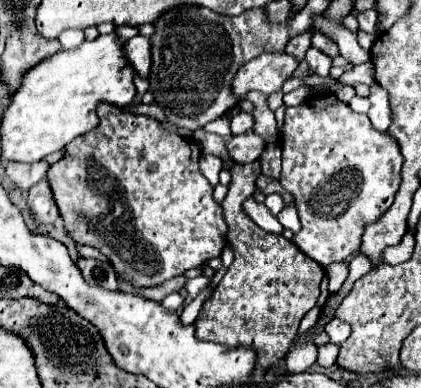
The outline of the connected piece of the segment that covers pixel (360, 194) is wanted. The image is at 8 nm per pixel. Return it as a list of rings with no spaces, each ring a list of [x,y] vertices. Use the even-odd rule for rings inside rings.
[[[315,96],[297,108],[287,108],[281,136],[281,186],[293,194],[301,222],[301,230],[293,236],[295,246],[321,266],[347,260],[349,256],[359,252],[361,234],[365,226],[377,222],[395,200],[395,192],[401,184],[403,164],[403,156],[397,148],[397,142],[389,134],[373,130],[365,114],[353,112],[337,96]]]

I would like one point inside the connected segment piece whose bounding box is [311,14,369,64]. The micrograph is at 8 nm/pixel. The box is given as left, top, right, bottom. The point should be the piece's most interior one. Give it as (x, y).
(346, 40)

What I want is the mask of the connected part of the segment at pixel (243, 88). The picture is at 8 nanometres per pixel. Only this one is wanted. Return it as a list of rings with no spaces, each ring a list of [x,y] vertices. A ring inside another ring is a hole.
[[[263,52],[237,70],[237,76],[233,78],[233,94],[245,96],[245,92],[251,90],[259,90],[265,94],[279,92],[281,84],[291,78],[297,64],[299,62],[285,52]]]

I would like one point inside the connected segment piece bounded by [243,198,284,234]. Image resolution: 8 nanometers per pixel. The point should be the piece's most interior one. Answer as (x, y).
(260, 214)

